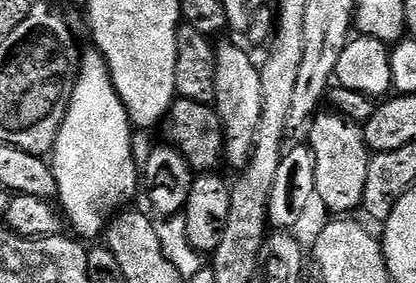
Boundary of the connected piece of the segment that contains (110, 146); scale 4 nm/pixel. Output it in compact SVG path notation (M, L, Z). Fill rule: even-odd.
M97 49L90 50L84 53L80 63L78 60L77 74L74 76L67 101L67 112L57 133L57 141L49 155L51 171L55 174L59 190L58 206L69 227L76 231L74 234L83 241L95 239L98 235L100 238L106 232L107 224L111 222L116 212L124 206L122 203L137 191L137 167L136 164L135 167L131 164L133 124L128 119L127 110L111 83L111 74L107 72L107 63L103 60L103 55Z

